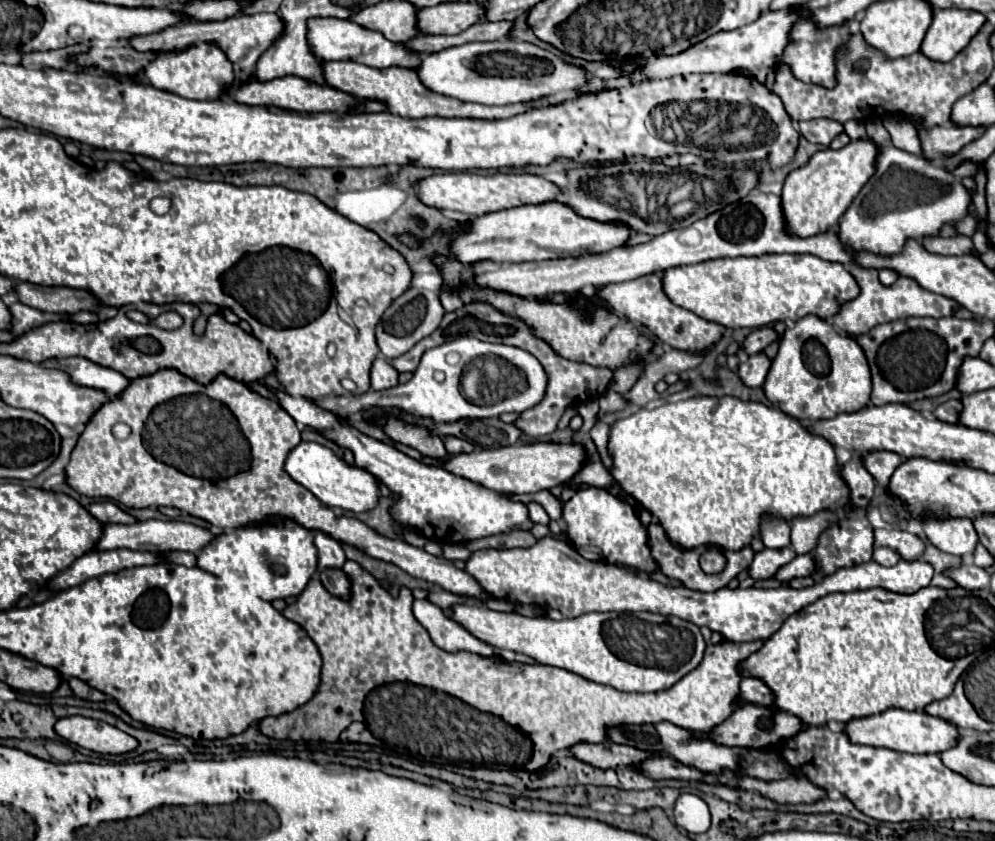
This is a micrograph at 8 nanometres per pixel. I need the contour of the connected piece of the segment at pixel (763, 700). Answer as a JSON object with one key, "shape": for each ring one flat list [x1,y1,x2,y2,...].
{"shape":[[742,678,738,704,756,704,756,706,770,706,774,700,770,688,756,678]]}

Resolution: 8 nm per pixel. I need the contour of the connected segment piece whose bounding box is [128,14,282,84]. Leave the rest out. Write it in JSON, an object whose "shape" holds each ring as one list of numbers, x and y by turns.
{"shape":[[240,14,228,20,220,20,220,22,180,22,174,26,168,26,166,30,160,30,156,34,146,34,146,36,134,36,130,38,130,46,138,52,160,52,160,50,186,50,190,48,194,42,214,42,224,54,226,58,230,58,230,62,234,64,234,72,236,72,236,80,240,84,248,82,254,74,254,66,258,62,258,58,262,56,262,52,282,34,282,20,278,14]]}

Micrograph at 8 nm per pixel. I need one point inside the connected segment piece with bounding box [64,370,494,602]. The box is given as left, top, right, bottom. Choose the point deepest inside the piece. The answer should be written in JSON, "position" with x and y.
{"position":[101,467]}

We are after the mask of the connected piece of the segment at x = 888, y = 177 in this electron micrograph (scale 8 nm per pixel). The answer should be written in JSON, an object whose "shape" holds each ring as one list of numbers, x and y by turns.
{"shape":[[880,146,876,164,876,174,866,182,840,220,840,240,852,250,892,256,902,250,908,238,920,240,924,236,936,236,942,224,954,224,968,214,972,196,942,166,894,146]]}

